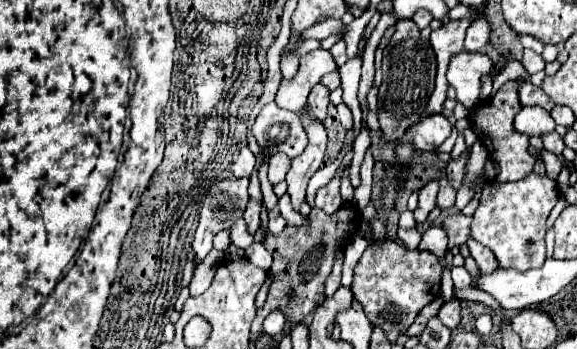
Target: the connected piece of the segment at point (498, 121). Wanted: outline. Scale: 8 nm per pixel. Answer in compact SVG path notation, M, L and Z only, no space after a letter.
M523 79L507 81L489 101L479 101L475 105L475 109L469 111L469 117L467 117L469 127L479 135L481 143L487 147L491 161L495 165L499 165L499 175L495 177L495 181L499 181L499 183L519 181L521 177L527 177L533 171L533 165L535 165L535 157L529 151L529 137L521 135L513 127L515 113L519 113L519 109L521 109L521 103L519 103L521 83L523 83Z

